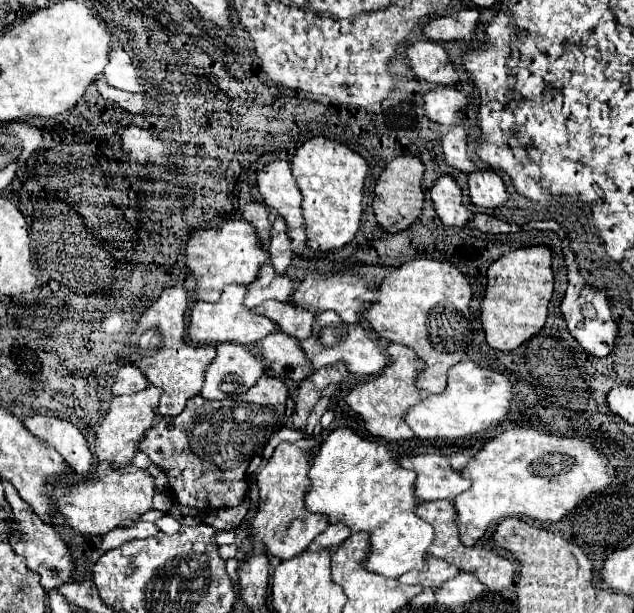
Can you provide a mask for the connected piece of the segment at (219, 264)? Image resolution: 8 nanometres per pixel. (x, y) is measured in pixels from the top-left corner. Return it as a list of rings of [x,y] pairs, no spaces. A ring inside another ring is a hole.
[[[227,221],[219,227],[197,231],[187,241],[187,267],[197,277],[197,301],[215,303],[223,287],[229,283],[249,285],[257,279],[263,263],[269,261],[269,253],[257,237],[257,231],[247,221]]]

